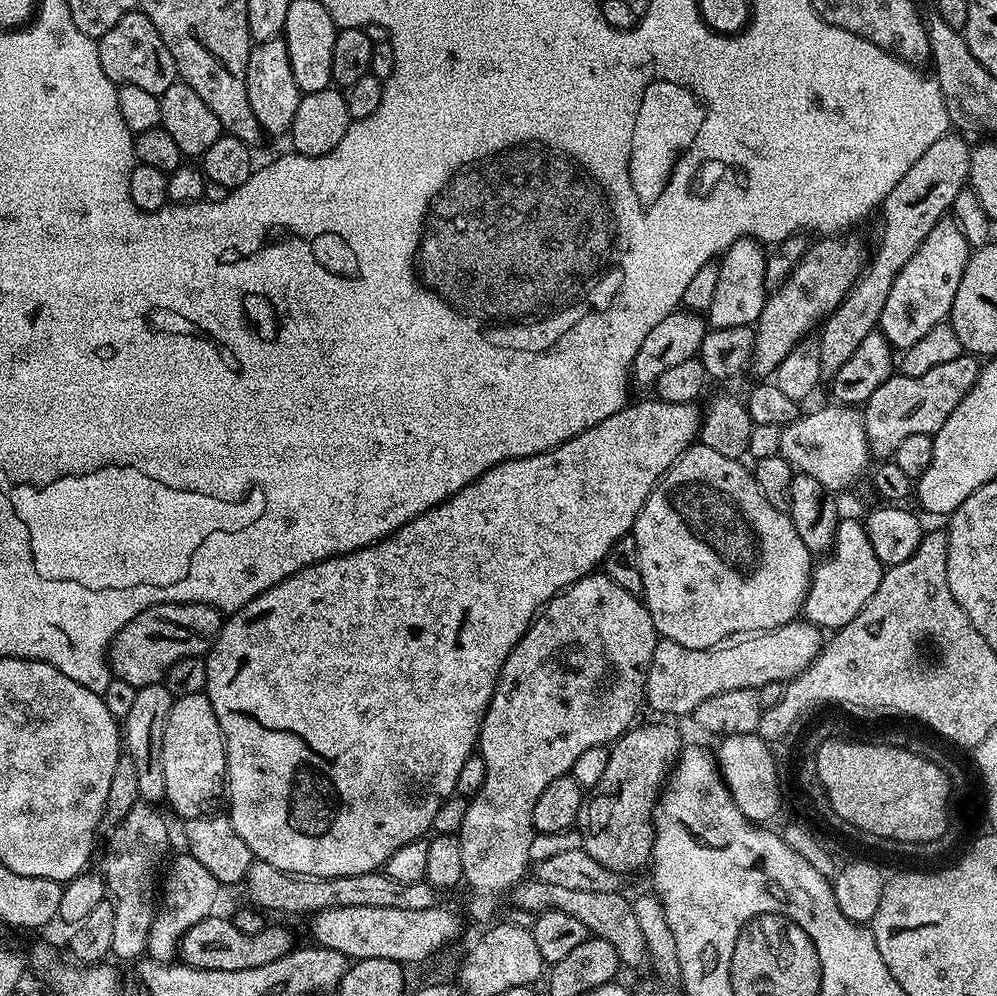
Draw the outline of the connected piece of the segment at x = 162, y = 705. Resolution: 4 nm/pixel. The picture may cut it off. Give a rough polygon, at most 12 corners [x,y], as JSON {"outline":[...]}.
{"outline":[[138,688],[122,721],[140,800],[163,801],[162,734],[173,699]]}

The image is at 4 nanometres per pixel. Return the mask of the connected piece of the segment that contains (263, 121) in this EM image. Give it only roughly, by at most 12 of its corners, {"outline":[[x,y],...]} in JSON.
{"outline":[[282,38],[253,43],[246,98],[261,129],[291,129],[302,93]]}

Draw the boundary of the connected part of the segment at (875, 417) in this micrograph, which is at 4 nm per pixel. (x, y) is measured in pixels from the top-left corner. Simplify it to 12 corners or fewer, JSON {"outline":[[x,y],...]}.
{"outline":[[971,354],[894,374],[862,405],[868,451],[932,436],[978,382]]}

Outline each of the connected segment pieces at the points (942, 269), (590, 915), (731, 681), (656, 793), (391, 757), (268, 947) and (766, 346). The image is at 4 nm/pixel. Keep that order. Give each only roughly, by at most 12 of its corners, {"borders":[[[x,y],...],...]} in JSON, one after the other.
{"borders":[[[939,220],[898,270],[878,330],[903,350],[952,315],[970,249]],[[535,878],[514,897],[531,914],[557,908],[640,968],[650,953],[623,891],[570,890]],[[797,618],[702,650],[657,639],[647,707],[695,713],[714,694],[787,684],[824,647]],[[668,724],[608,748],[583,849],[621,874],[651,861],[656,805],[681,751]],[[655,398],[221,623],[226,815],[432,828],[540,609],[700,435]],[[213,914],[181,936],[202,970],[254,970],[294,947],[284,928],[242,934]],[[856,234],[820,238],[769,295],[751,367],[768,378],[866,263]]]}

